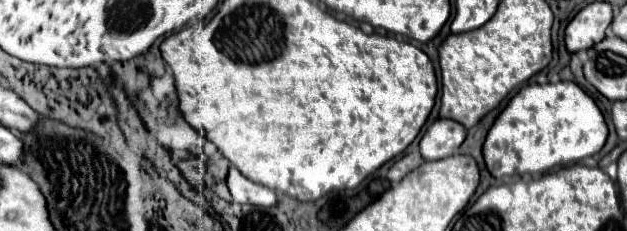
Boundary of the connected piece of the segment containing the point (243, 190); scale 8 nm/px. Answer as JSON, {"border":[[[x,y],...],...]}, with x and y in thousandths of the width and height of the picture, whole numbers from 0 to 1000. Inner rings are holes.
{"border":[[[375,719],[365,727],[365,762],[362,762],[362,805],[365,831],[372,840],[372,866],[378,883],[404,883],[404,892],[423,892],[423,900],[435,900],[442,883],[442,831],[432,814],[423,814],[397,771],[391,771]]]}

